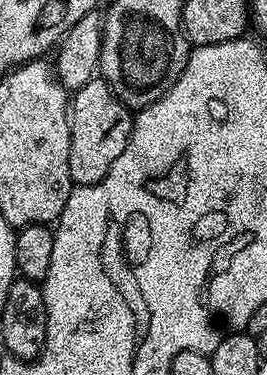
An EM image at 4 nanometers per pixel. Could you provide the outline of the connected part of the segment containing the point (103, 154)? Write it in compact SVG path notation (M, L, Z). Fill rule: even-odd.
M102 77L90 80L70 99L70 177L77 187L94 185L106 177L112 162L126 149L132 132L133 112L112 94L112 87Z

